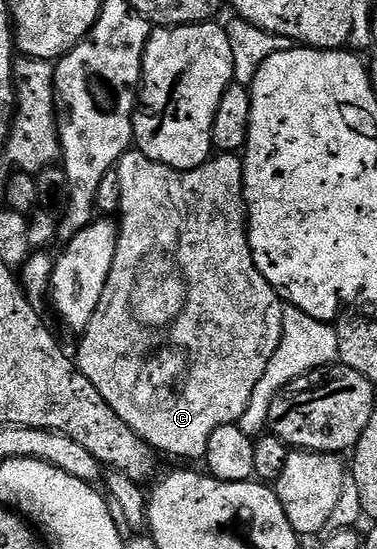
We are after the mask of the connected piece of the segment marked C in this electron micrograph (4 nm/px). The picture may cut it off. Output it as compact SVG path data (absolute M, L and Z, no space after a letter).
M132 148L119 159L118 174L119 218L117 217L117 225L119 239L117 240L117 256L113 256L113 268L109 268L109 280L105 280L105 292L101 295L101 304L97 304L97 312L93 312L93 320L89 320L89 324L81 332L80 338L83 339L79 342L77 365L80 372L89 380L89 384L93 384L93 388L97 388L97 392L101 392L101 396L105 396L105 404L109 404L109 408L113 412L117 412L117 416L129 428L133 428L133 432L137 432L137 436L144 438L156 452L160 455L172 454L175 458L197 458L197 460L203 460L206 456L206 449L209 448L209 438L213 435L213 432L216 432L217 428L221 428L223 425L236 425L239 417L245 412L245 408L249 408L249 400L253 396L253 388L257 388L257 383L261 380L261 376L265 376L265 368L269 368L269 360L273 360L273 352L277 352L277 344L283 335L285 303L280 298L279 293L265 280L265 276L261 276L261 272L251 258L251 247L247 245L247 208L243 201L243 160L239 154L219 154L214 160L208 160L204 166L199 166L195 170L176 172L167 166L157 166L151 159L150 154L138 148Z

